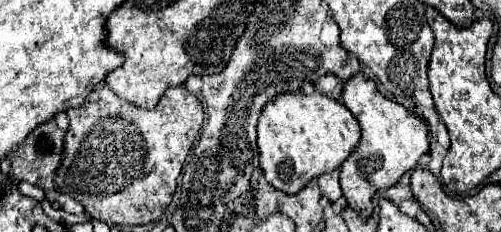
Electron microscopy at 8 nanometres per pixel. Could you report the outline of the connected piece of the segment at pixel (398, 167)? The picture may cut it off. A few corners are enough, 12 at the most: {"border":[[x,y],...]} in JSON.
{"border":[[364,74],[342,104],[362,138],[340,166],[348,204],[372,214],[428,154],[428,126]]}

